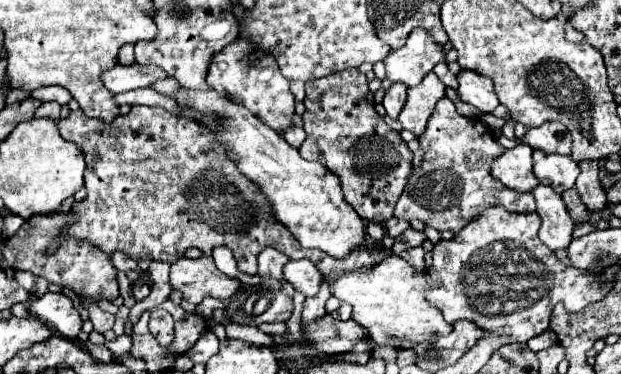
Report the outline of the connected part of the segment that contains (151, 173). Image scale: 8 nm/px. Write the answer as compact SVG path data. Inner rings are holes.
M132 106L132 110L126 116L118 116L110 124L96 118L88 118L82 110L76 110L70 112L68 118L58 122L58 130L64 140L78 144L78 148L84 152L86 158L84 186L88 190L88 196L70 208L68 216L72 218L72 224L62 228L58 238L46 248L46 254L54 254L56 246L66 238L88 240L106 254L120 250L134 260L150 258L160 262L178 260L186 248L198 248L204 256L212 256L214 248L226 246L232 250L238 270L254 276L258 272L256 270L258 254L266 246L274 246L292 260L308 258L310 262L316 264L316 268L324 278L340 276L350 270L374 268L378 262L390 256L388 250L372 250L366 244L354 248L352 256L342 260L336 260L320 250L302 248L298 240L294 240L290 230L278 224L278 220L274 220L274 216L270 214L268 200L262 198L262 192L252 182L242 178L232 162L224 160L224 150L220 148L220 144L216 144L216 140L212 140L214 138L212 132L208 132L202 124L170 114L164 108Z

